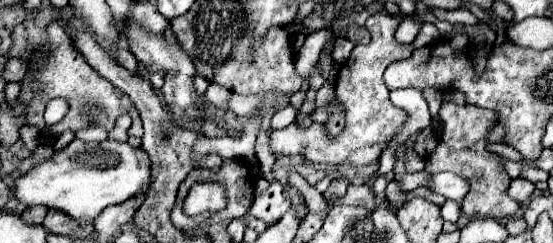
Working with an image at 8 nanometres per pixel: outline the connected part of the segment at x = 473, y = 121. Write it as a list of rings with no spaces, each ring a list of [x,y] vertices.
[[[444,102],[440,108],[440,120],[444,130],[438,138],[438,146],[430,158],[426,158],[426,170],[430,174],[436,172],[454,172],[468,178],[472,190],[462,202],[462,212],[470,218],[504,218],[514,216],[520,204],[512,200],[506,190],[510,186],[510,176],[496,162],[494,154],[486,150],[486,134],[496,124],[496,112],[484,110],[478,106],[456,106],[454,102]]]

